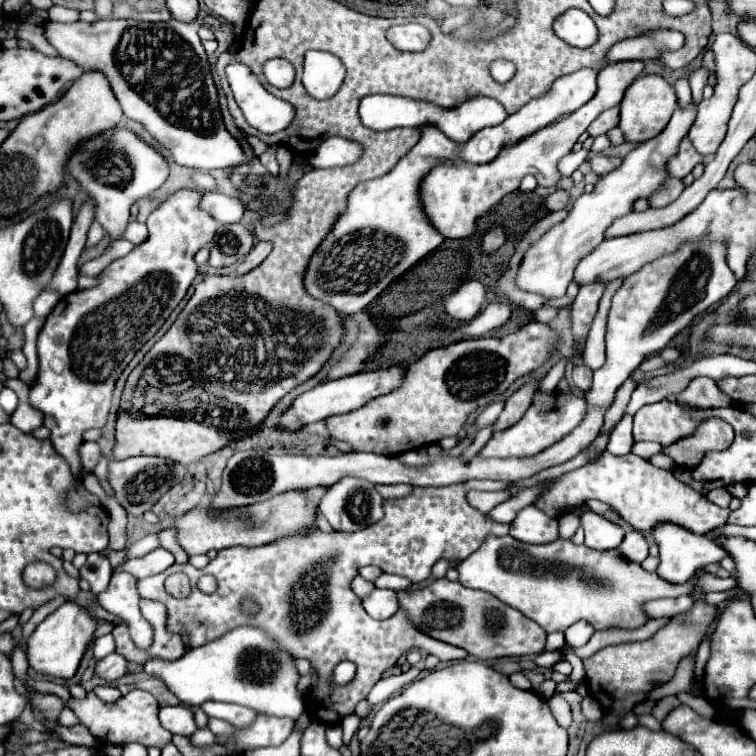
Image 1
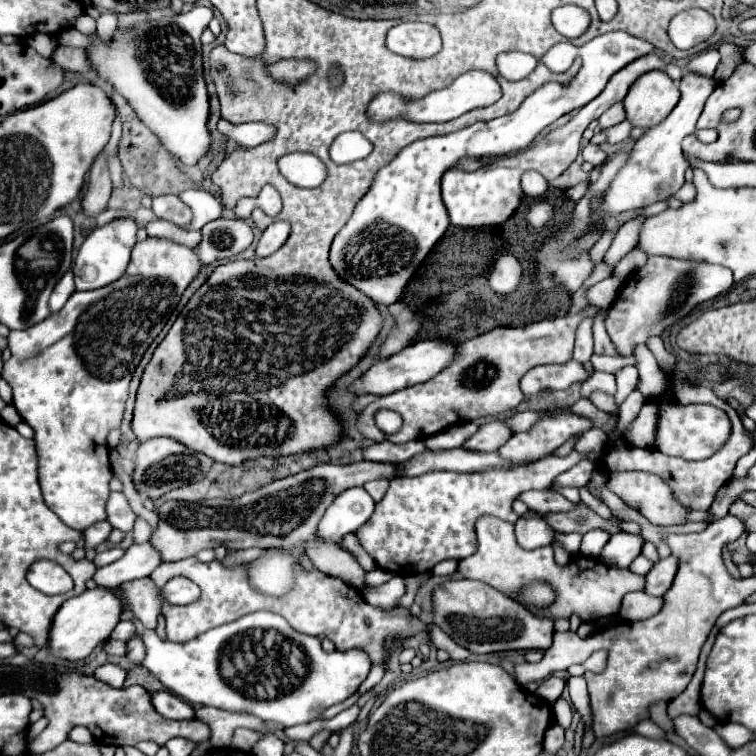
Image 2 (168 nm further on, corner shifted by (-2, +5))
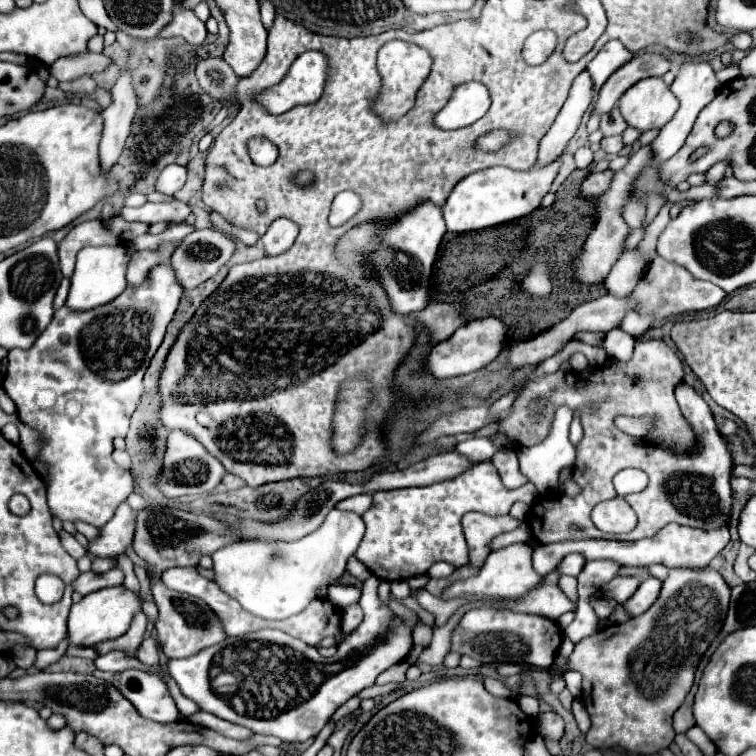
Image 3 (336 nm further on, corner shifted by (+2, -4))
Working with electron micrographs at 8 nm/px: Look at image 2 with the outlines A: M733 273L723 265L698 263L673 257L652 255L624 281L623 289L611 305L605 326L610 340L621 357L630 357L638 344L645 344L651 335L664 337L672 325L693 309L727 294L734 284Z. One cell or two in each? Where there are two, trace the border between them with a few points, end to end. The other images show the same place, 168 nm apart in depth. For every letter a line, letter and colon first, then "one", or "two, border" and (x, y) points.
A: one

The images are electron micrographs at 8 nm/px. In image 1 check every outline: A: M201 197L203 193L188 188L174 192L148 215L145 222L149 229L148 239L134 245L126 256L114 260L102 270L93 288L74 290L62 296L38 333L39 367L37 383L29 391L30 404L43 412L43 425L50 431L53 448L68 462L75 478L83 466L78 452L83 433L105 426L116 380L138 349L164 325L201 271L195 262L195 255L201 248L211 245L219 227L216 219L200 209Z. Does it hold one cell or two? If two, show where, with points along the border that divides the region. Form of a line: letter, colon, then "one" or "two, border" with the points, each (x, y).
A: one

